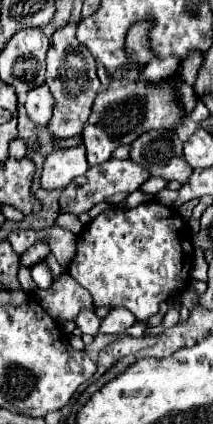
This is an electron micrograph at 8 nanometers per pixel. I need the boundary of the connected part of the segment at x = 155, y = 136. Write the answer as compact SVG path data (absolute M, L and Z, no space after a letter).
M147 131L133 141L129 159L137 165L143 165L143 169L153 177L161 177L165 181L175 179L179 183L185 183L193 173L193 169L185 163L185 159L181 159L181 147L183 147L183 141L179 141L179 137L173 131Z

